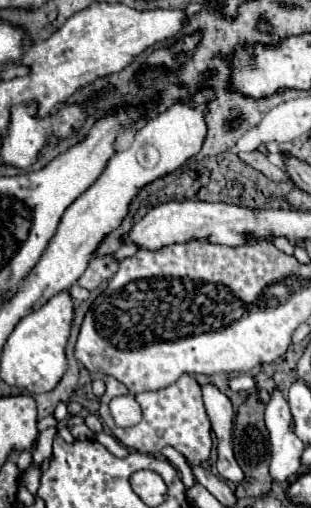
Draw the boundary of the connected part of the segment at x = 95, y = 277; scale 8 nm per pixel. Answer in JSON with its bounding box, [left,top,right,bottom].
[77,257,117,291]

